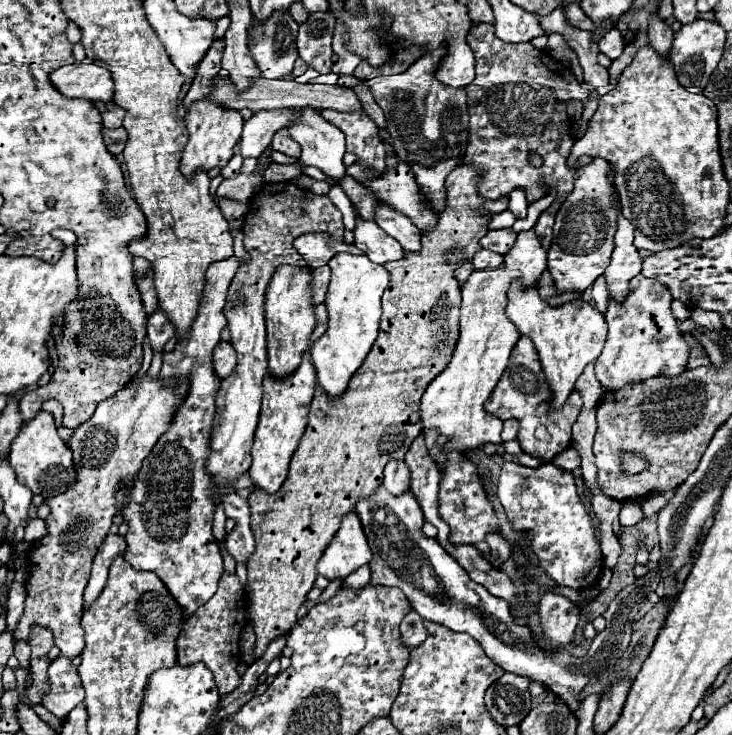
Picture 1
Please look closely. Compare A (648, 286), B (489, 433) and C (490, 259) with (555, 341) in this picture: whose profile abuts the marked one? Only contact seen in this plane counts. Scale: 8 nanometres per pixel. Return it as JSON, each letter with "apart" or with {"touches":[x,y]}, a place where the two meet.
{"A":{"touches":[605,337]},"B":{"touches":[508,301]},"C":"apart"}

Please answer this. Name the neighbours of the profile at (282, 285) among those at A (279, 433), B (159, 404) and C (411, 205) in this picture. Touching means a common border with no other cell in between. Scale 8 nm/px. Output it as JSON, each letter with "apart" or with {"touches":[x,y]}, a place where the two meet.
{"A":{"touches":[289,374]},"B":"apart","C":"apart"}

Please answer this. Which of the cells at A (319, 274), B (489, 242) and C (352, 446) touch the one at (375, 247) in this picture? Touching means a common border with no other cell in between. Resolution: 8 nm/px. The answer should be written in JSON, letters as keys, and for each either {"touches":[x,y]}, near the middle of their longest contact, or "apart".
{"A":"apart","B":"apart","C":{"touches":[397,261]}}

